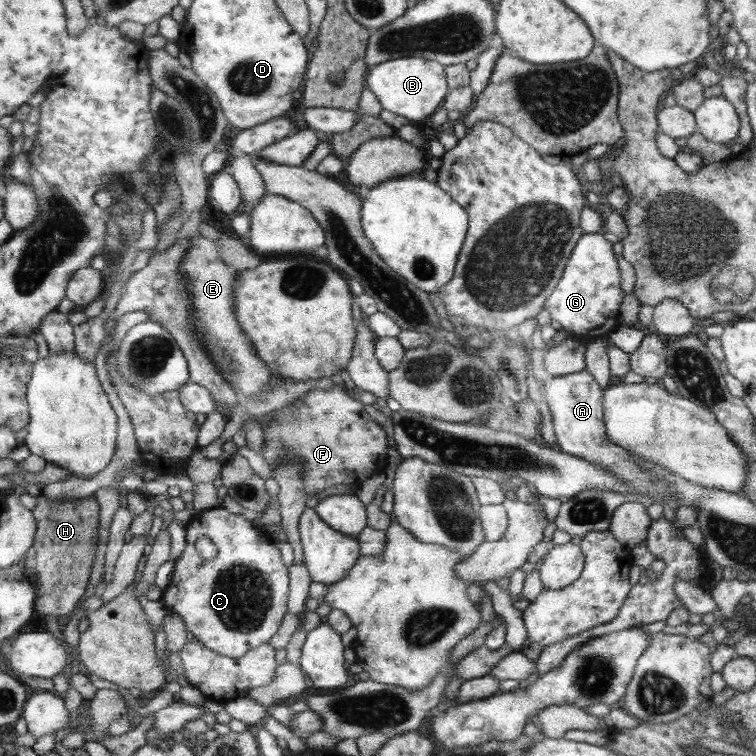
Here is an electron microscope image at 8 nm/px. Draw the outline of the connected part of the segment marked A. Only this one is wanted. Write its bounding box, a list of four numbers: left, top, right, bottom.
[544,369,679,507]

